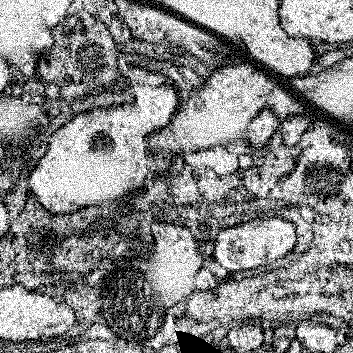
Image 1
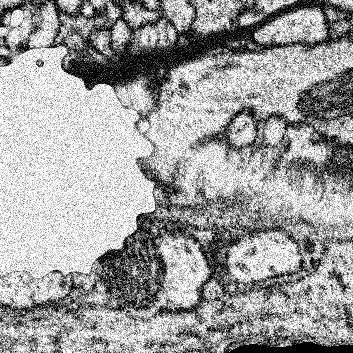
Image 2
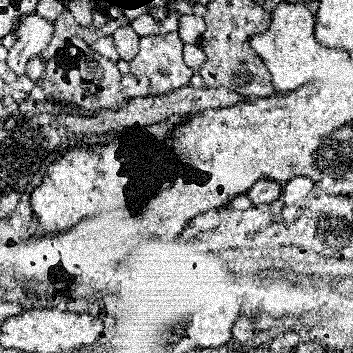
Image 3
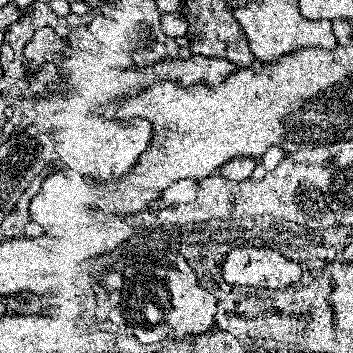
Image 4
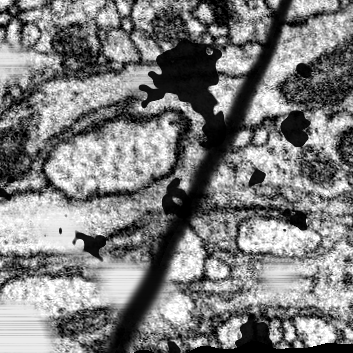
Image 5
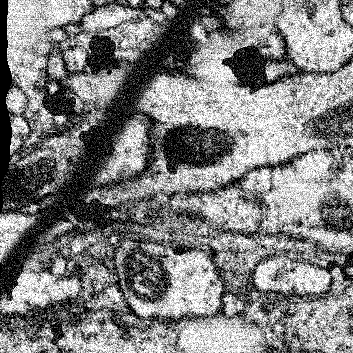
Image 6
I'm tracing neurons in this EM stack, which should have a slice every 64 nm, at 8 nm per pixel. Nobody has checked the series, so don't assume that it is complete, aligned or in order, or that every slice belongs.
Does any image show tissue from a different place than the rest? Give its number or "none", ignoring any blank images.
none

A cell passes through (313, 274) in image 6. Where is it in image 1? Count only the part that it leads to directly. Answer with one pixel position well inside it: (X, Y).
(259, 241)

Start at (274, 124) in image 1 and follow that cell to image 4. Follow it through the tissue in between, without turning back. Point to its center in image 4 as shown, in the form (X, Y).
(241, 170)

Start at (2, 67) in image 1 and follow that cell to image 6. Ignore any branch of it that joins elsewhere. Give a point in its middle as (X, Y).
(16, 99)

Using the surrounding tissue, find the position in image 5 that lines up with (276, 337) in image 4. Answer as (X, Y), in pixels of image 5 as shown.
(292, 300)

